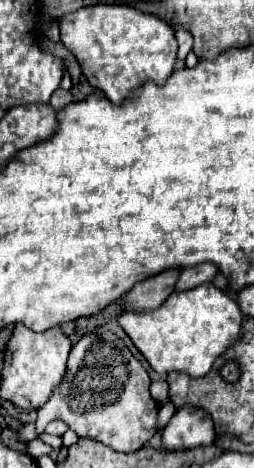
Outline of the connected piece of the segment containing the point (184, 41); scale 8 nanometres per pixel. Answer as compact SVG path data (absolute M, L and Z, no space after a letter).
M176 29L176 41L178 41L178 65L182 65L186 55L192 51L192 35L184 29Z

